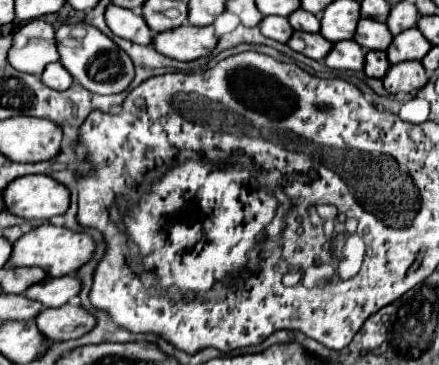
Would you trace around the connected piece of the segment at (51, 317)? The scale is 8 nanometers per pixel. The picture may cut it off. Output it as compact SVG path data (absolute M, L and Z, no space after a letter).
M65 304L59 308L45 308L35 318L37 328L43 338L51 342L61 342L69 338L79 338L95 326L95 318L87 314L81 306Z

